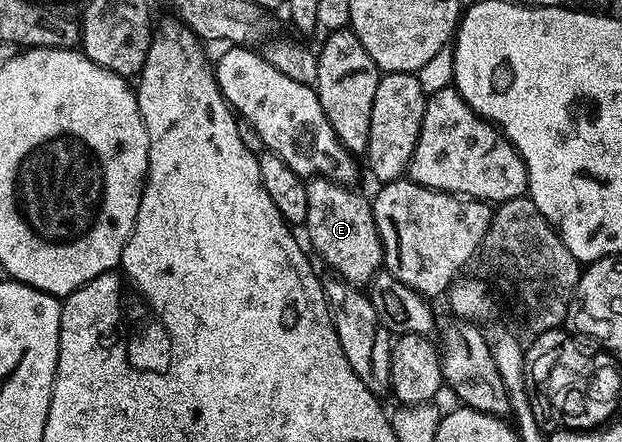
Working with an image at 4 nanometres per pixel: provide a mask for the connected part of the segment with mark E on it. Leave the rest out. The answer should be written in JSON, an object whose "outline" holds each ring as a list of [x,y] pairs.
{"outline":[[[311,178],[306,182],[308,216],[304,231],[310,237],[309,249],[322,257],[324,265],[348,284],[366,288],[384,266],[382,241],[376,228],[374,208],[369,197],[357,194],[357,189],[341,186],[331,178]]]}

